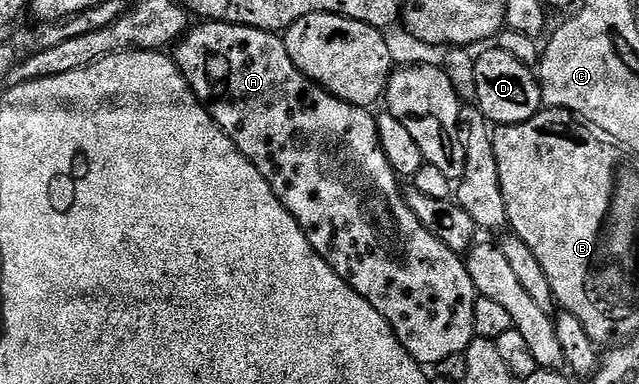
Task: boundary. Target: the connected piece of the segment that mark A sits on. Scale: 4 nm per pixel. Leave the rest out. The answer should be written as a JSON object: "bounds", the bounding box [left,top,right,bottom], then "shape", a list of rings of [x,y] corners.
{"bounds":[172,21,476,367],"shape":[[[212,21],[199,25],[202,26],[199,29],[191,28],[186,36],[173,46],[172,56],[178,64],[178,70],[184,75],[184,79],[190,84],[199,101],[206,106],[214,122],[222,128],[224,135],[228,135],[228,139],[232,139],[232,143],[236,143],[236,147],[254,164],[256,171],[260,171],[260,175],[268,179],[280,203],[284,203],[284,207],[293,215],[296,223],[300,223],[308,243],[312,243],[314,250],[330,264],[332,271],[336,271],[336,275],[340,275],[340,279],[344,279],[344,283],[352,286],[359,295],[368,299],[368,303],[372,303],[372,307],[376,307],[376,311],[380,311],[380,315],[384,315],[396,339],[400,339],[404,351],[408,351],[408,355],[412,355],[412,359],[416,359],[419,365],[433,367],[436,363],[448,359],[448,355],[465,354],[466,348],[475,338],[472,311],[476,300],[474,284],[466,270],[466,262],[459,254],[444,247],[444,243],[440,243],[440,239],[429,233],[420,223],[420,219],[412,215],[404,196],[403,186],[398,186],[400,178],[388,163],[380,147],[375,114],[370,114],[373,112],[369,108],[341,101],[338,97],[333,97],[327,89],[322,89],[313,81],[309,81],[296,67],[296,63],[292,63],[286,50],[285,40],[277,32],[269,29],[253,29],[247,25],[228,25],[225,21]]]}

